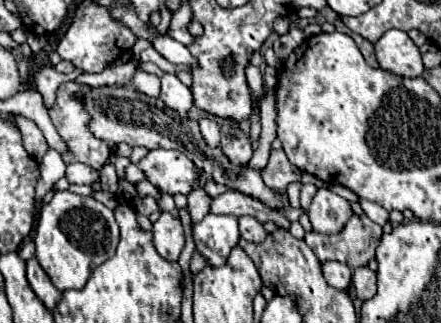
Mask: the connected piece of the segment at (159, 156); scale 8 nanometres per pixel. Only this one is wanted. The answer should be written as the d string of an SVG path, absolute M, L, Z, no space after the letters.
M151 150L137 164L137 168L157 190L171 196L187 196L199 186L199 170L185 154L179 154L177 150Z

